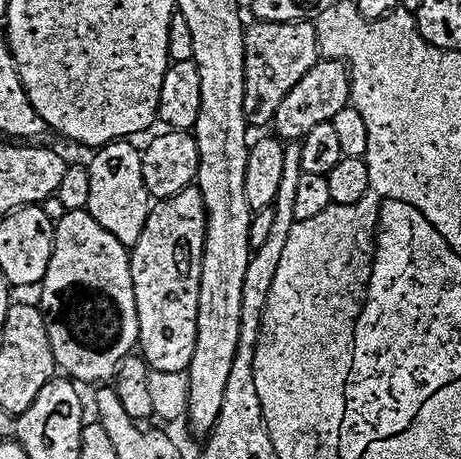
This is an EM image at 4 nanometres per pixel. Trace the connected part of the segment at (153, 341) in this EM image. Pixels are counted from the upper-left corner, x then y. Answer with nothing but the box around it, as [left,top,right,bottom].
[129,186,206,372]

